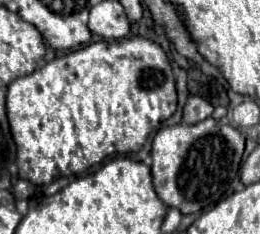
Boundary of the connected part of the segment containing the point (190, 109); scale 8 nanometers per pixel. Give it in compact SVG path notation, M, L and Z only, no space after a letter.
M189 95L187 105L183 109L183 121L185 123L199 123L199 121L211 117L211 113L213 113L213 105L209 101L205 101L199 95Z

